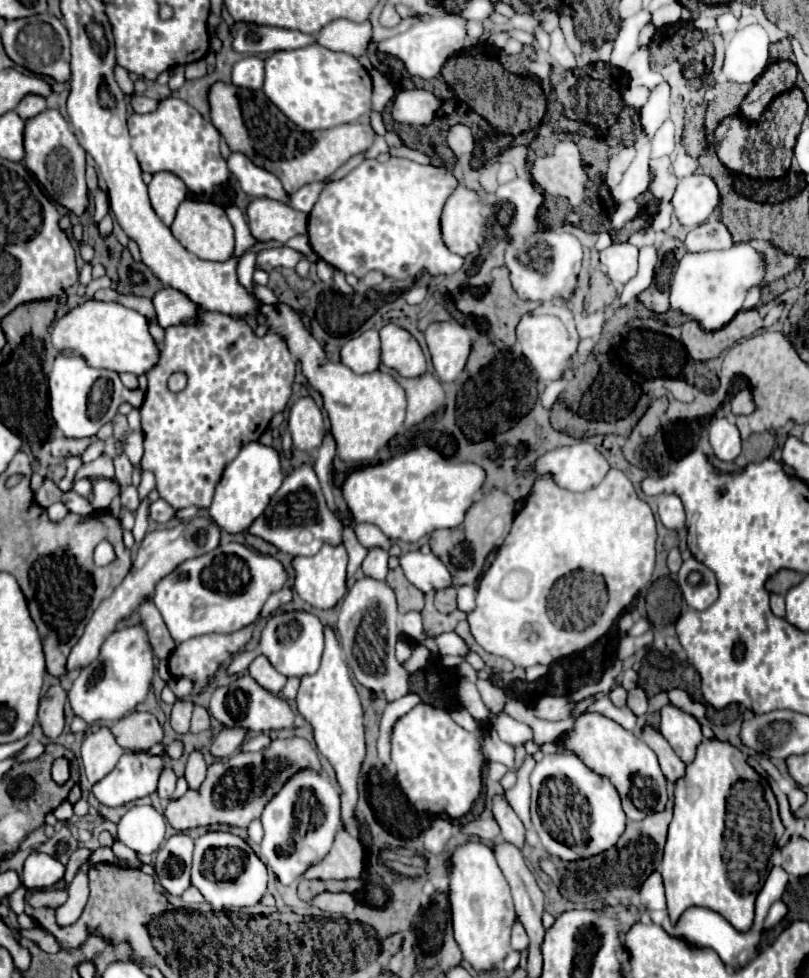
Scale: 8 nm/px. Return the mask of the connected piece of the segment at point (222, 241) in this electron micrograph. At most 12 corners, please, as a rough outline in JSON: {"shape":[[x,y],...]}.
{"shape":[[186,198],[174,238],[202,260],[226,262],[234,230],[226,212]]}

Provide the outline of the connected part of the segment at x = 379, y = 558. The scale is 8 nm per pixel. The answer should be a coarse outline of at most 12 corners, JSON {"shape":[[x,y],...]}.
{"shape":[[372,548],[362,562],[366,576],[386,580],[388,552]]}

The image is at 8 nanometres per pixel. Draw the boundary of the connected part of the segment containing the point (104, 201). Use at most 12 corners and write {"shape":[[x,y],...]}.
{"shape":[[99,187],[94,192],[95,222],[108,214],[108,198]]}

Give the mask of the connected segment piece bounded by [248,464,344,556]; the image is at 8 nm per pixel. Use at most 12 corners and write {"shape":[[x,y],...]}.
{"shape":[[312,464],[284,478],[248,532],[292,556],[342,544]]}

